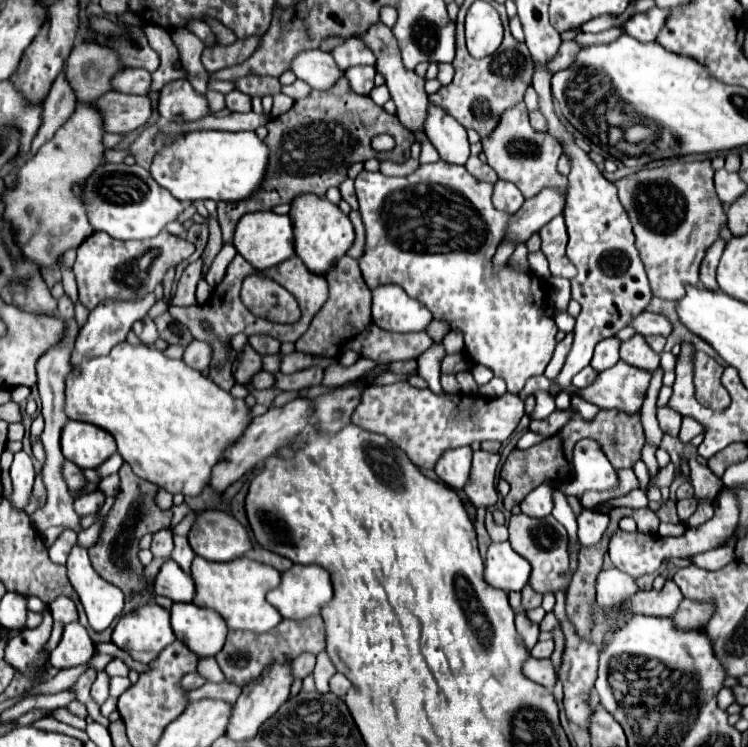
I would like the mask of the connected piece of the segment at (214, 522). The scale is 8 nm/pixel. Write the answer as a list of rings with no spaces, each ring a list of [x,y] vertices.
[[[198,512],[188,532],[188,544],[196,556],[212,562],[230,562],[244,556],[252,544],[244,526],[226,512]]]

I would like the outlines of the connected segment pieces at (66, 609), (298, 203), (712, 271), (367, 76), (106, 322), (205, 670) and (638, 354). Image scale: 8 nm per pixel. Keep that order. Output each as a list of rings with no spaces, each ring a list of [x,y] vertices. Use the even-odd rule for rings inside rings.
[[[58,596],[50,606],[50,614],[54,620],[60,620],[62,624],[68,624],[68,622],[74,622],[78,620],[78,612],[76,612],[76,606],[70,598],[66,596]]]
[[[300,194],[290,202],[290,212],[294,226],[294,252],[316,274],[326,274],[328,268],[340,260],[354,240],[354,228],[348,216],[326,198],[314,194]]]
[[[718,240],[706,254],[702,266],[700,266],[700,282],[706,290],[720,290],[718,288],[718,282],[716,282],[716,268],[718,268],[718,262],[720,262],[720,256],[722,256],[722,250],[724,250],[724,240]]]
[[[352,66],[346,70],[346,78],[350,80],[350,86],[356,94],[368,96],[374,88],[374,74],[376,70],[372,66]]]
[[[148,294],[142,300],[134,300],[134,302],[118,302],[118,300],[106,300],[102,304],[98,304],[92,312],[88,322],[84,324],[84,328],[80,330],[78,338],[76,338],[76,346],[72,350],[72,358],[70,358],[70,366],[80,366],[80,362],[84,362],[84,358],[96,358],[96,356],[104,356],[112,350],[112,346],[120,344],[126,340],[132,324],[140,318],[144,318],[148,314],[148,310],[154,304],[154,294]]]
[[[200,658],[198,672],[204,678],[208,678],[208,682],[222,682],[224,680],[224,674],[222,674],[222,670],[214,658]]]
[[[636,334],[634,338],[622,342],[620,358],[626,364],[632,364],[632,366],[648,370],[648,372],[654,372],[660,366],[660,356],[650,350],[650,346],[646,344],[646,340],[640,334]]]

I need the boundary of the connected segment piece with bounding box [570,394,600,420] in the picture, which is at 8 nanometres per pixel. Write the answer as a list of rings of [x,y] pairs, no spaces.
[[[570,394],[570,396],[572,396],[572,406],[574,406],[574,408],[576,408],[576,410],[586,418],[586,420],[590,420],[596,412],[600,411],[600,408],[582,400],[580,396],[576,396],[576,394]]]

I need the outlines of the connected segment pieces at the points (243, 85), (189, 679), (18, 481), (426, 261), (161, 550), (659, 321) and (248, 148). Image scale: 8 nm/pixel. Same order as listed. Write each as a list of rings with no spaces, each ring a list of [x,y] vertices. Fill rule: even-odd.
[[[246,76],[246,78],[240,78],[234,82],[236,88],[248,96],[258,96],[258,98],[264,98],[264,96],[274,96],[280,92],[282,84],[278,82],[278,78],[260,78],[260,76]]]
[[[190,672],[190,674],[186,674],[184,678],[182,678],[182,688],[184,690],[196,690],[196,688],[200,688],[200,686],[204,686],[206,684],[206,680],[198,674],[198,672]]]
[[[16,452],[10,476],[12,476],[12,496],[8,496],[8,500],[12,502],[12,506],[16,506],[16,510],[24,510],[30,502],[30,492],[36,476],[32,460],[26,452]]]
[[[442,160],[432,162],[432,164],[422,164],[414,174],[404,176],[404,178],[388,178],[382,172],[362,170],[356,178],[356,196],[358,196],[358,202],[360,202],[360,216],[362,216],[362,222],[364,222],[364,228],[366,228],[366,244],[364,244],[364,254],[358,258],[358,264],[360,264],[362,276],[364,276],[370,290],[374,290],[376,286],[382,286],[382,284],[398,284],[398,286],[404,288],[404,292],[410,298],[420,300],[424,306],[428,306],[428,310],[434,314],[436,320],[446,320],[446,322],[452,324],[452,328],[464,330],[464,348],[466,348],[468,358],[476,364],[488,366],[494,372],[494,376],[504,378],[510,394],[518,394],[524,388],[524,384],[530,376],[544,374],[544,368],[550,362],[554,348],[556,348],[554,336],[556,336],[558,328],[556,328],[552,318],[546,318],[540,312],[542,302],[546,298],[546,284],[542,280],[538,280],[532,272],[516,272],[508,266],[504,266],[498,274],[492,274],[492,256],[494,256],[498,244],[504,238],[504,228],[506,228],[506,220],[508,220],[506,212],[500,212],[492,206],[492,200],[490,200],[492,188],[494,188],[492,184],[478,182],[474,176],[470,176],[464,166],[452,166],[452,164],[442,162]]]
[[[158,530],[156,534],[152,534],[150,550],[152,550],[154,558],[158,558],[158,556],[168,558],[172,554],[172,548],[174,548],[174,544],[172,544],[172,532],[170,530]]]
[[[642,312],[638,318],[632,320],[632,326],[640,332],[642,336],[661,334],[664,337],[672,334],[672,324],[666,316],[662,314],[652,314],[652,312]]]
[[[200,130],[164,144],[150,166],[152,178],[180,202],[212,198],[216,202],[244,200],[252,196],[264,178],[268,146],[254,132]]]

